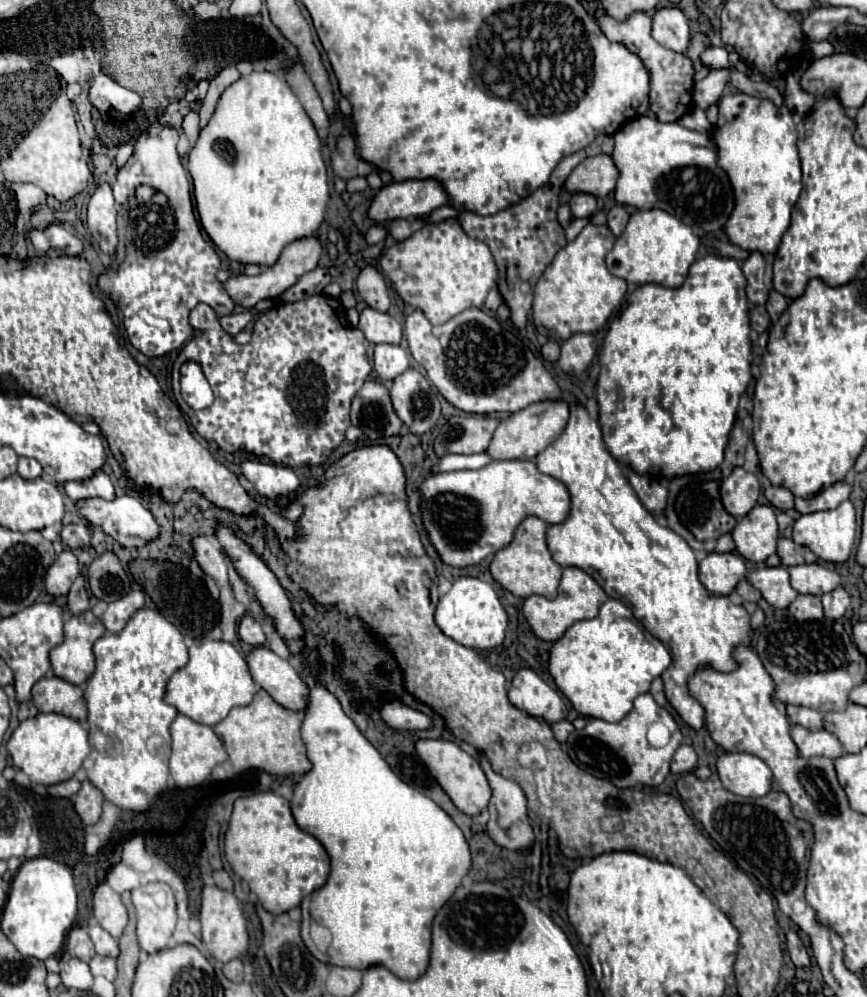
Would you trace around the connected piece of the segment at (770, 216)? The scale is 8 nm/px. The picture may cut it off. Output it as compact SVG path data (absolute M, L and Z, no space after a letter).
M746 93L724 95L718 101L720 115L712 131L712 139L718 147L718 165L726 171L734 191L734 213L724 225L724 233L732 245L744 251L760 251L764 257L774 255L784 231L790 225L790 211L798 201L802 189L802 169L796 149L796 125L788 107L776 107L772 101L750 97Z

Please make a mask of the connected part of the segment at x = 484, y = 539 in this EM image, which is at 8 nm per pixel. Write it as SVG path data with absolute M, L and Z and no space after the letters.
M492 461L478 471L454 471L428 477L422 483L420 511L430 541L442 561L454 567L468 567L480 563L486 555L506 547L514 539L516 527L530 515L540 517L548 525L558 525L566 521L570 513L570 493L562 481L540 473L534 461Z

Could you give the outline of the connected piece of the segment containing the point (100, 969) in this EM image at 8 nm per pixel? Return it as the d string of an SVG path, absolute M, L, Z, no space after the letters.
M96 955L92 961L90 961L90 969L92 969L92 975L94 977L106 977L108 981L114 981L116 979L116 959L112 957L102 957L102 955Z

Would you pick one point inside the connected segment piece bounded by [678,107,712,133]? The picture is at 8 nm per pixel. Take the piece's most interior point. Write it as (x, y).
(696, 119)

